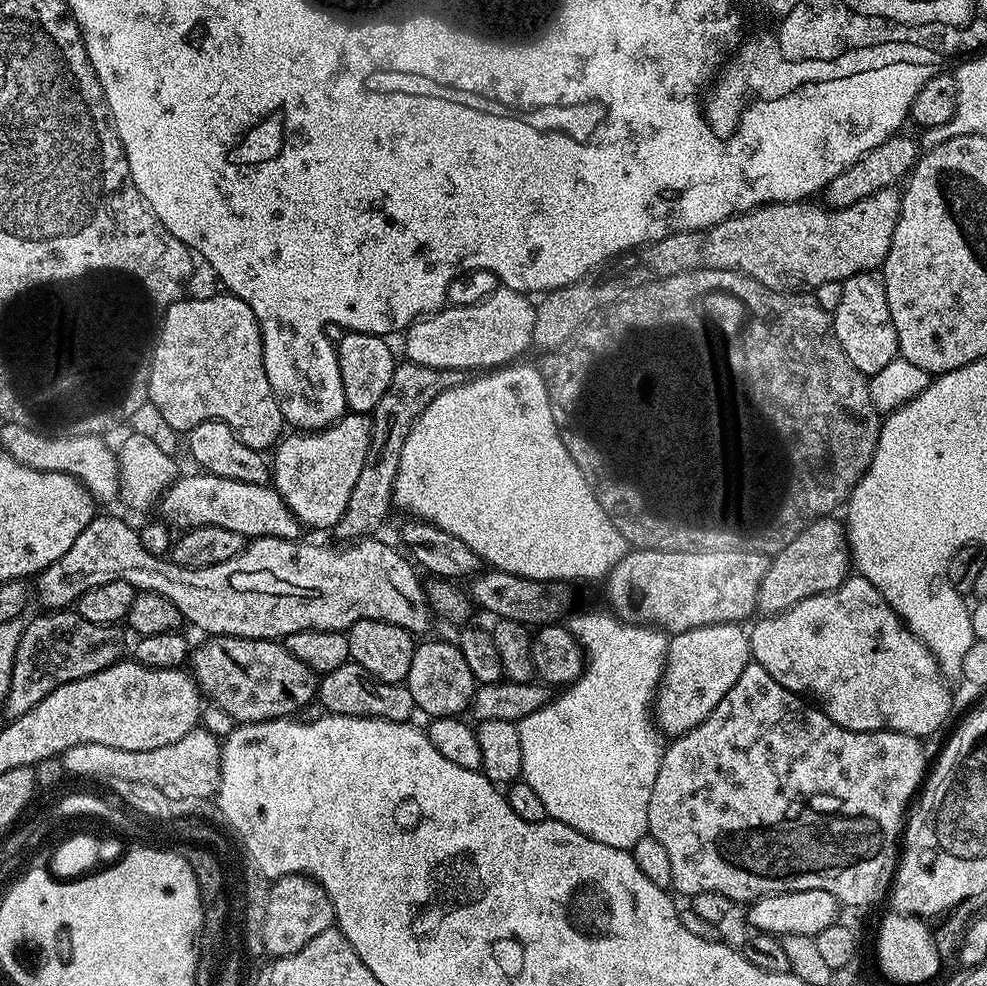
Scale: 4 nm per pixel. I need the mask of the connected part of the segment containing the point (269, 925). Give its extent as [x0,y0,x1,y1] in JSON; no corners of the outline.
[264,876,335,957]

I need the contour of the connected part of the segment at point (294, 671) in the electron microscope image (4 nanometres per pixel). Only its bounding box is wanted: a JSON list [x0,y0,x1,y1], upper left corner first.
[190,636,318,725]

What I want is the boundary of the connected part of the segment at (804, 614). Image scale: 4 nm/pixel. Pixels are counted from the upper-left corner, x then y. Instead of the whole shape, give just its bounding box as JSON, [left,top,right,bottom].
[750,574,952,738]

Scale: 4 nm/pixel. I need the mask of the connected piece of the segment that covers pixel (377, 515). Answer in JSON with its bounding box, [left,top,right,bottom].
[330,362,469,542]

